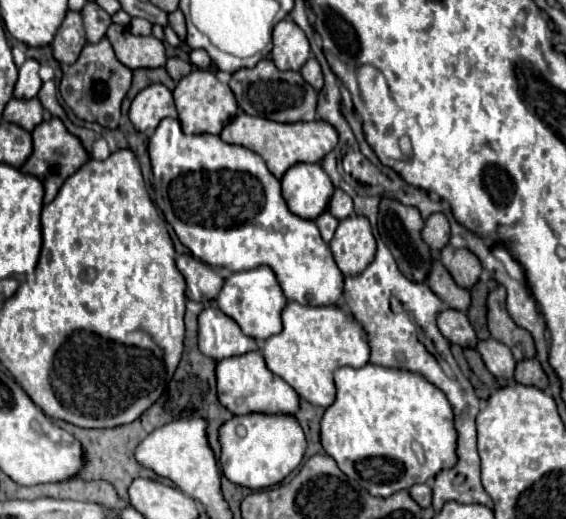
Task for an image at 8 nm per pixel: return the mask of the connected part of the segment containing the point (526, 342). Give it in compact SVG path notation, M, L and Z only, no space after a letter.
M497 286L487 296L487 326L495 340L509 346L515 360L535 356L535 344L527 330L519 328L505 310L505 288Z

